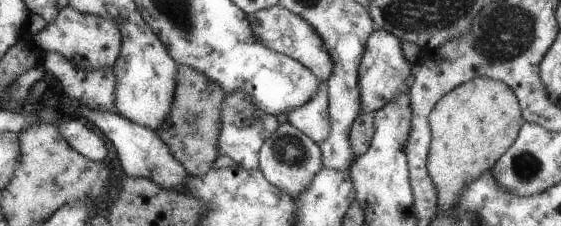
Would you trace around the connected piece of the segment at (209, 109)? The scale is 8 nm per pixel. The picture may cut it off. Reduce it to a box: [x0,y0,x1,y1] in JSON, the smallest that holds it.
[157,65,225,177]

